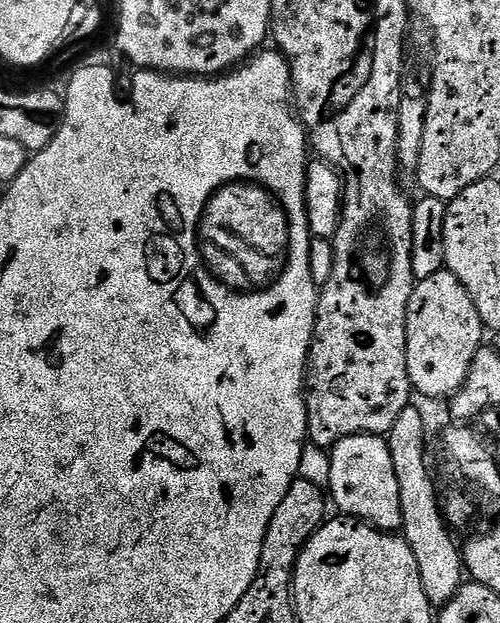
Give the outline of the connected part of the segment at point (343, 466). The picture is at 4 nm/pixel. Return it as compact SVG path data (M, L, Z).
M350 436L339 440L329 449L331 465L327 468L327 480L331 483L329 496L347 518L364 521L380 532L398 533L403 527L401 518L401 486L397 486L397 474L393 471L393 454L383 436Z

